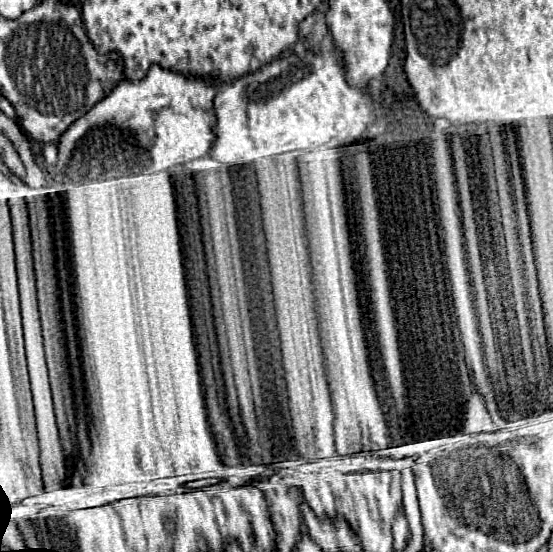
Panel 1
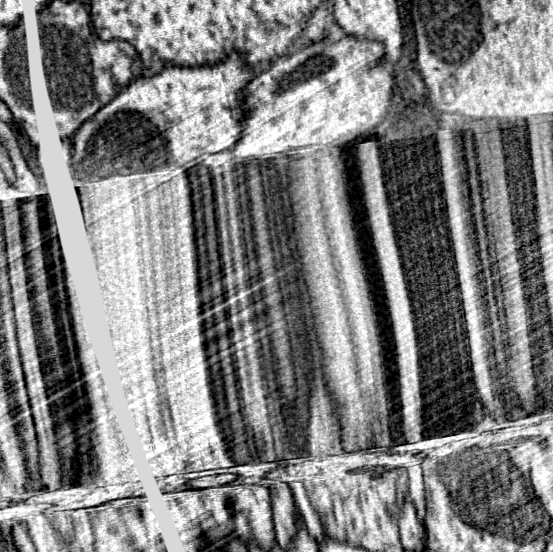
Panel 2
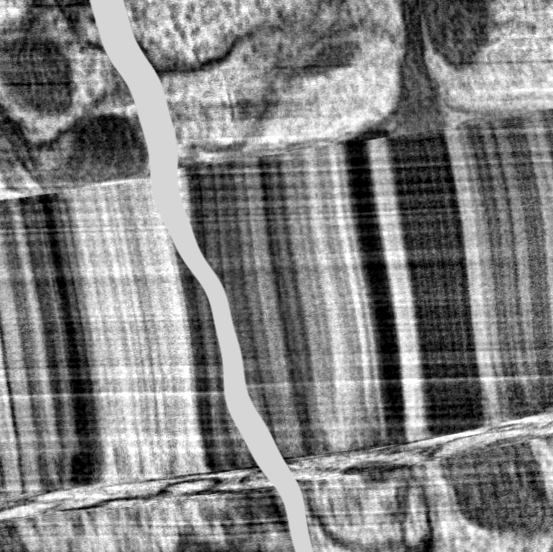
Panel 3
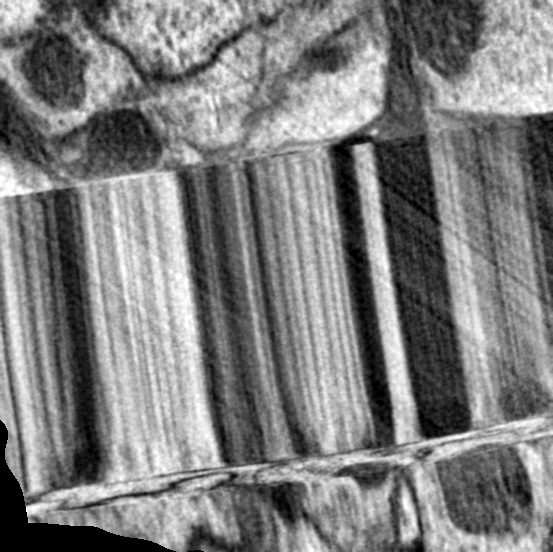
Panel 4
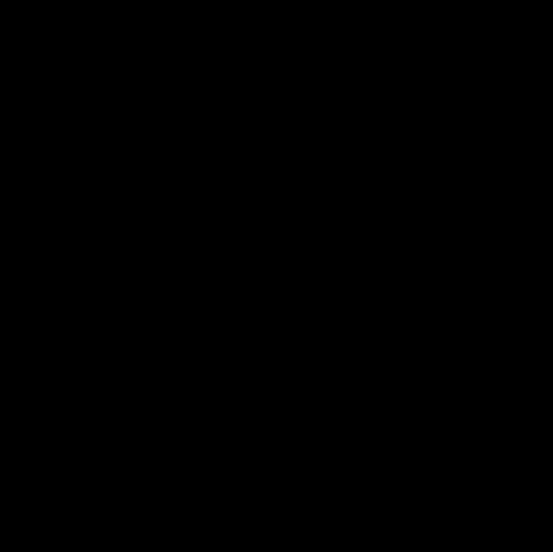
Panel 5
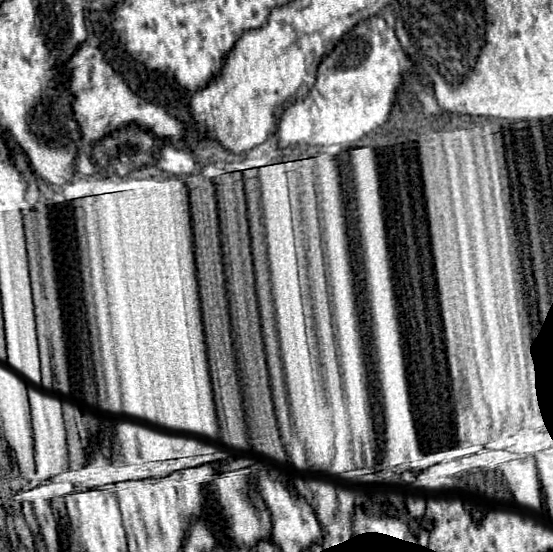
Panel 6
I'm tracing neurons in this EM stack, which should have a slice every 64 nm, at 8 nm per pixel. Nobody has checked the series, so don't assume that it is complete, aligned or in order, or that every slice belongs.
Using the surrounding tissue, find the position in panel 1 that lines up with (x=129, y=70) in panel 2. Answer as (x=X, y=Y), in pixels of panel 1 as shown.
(x=119, y=72)

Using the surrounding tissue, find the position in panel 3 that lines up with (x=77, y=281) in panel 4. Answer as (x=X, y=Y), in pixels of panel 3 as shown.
(x=72, y=283)

